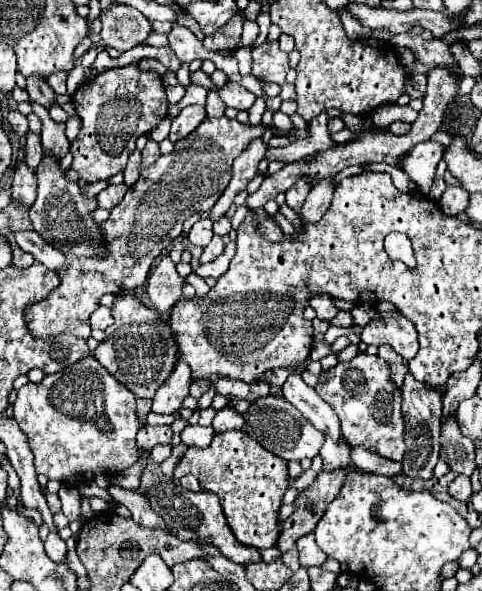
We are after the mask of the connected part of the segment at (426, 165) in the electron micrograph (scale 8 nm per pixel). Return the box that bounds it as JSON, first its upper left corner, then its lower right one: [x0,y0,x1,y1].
[398,141,442,193]

